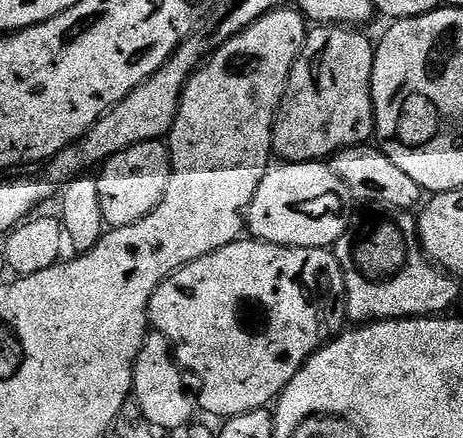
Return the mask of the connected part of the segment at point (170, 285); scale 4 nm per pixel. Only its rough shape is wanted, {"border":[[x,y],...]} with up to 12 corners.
{"border":[[234,242],[153,292],[220,420],[347,321],[330,249]]}

